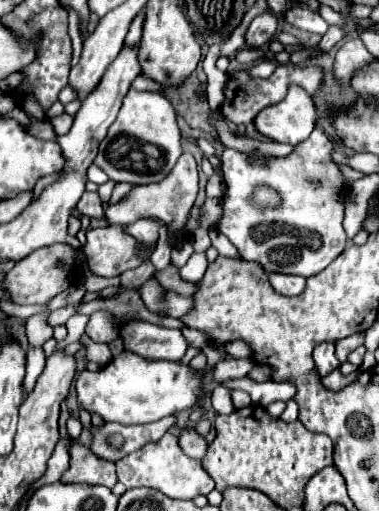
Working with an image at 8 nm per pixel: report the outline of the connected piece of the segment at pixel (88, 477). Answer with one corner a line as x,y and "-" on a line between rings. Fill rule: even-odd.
73,443
69,455
71,455
69,469
61,475
59,479
61,483
89,483
89,485
105,485
109,489
117,483
115,463
101,461
89,451
89,447

